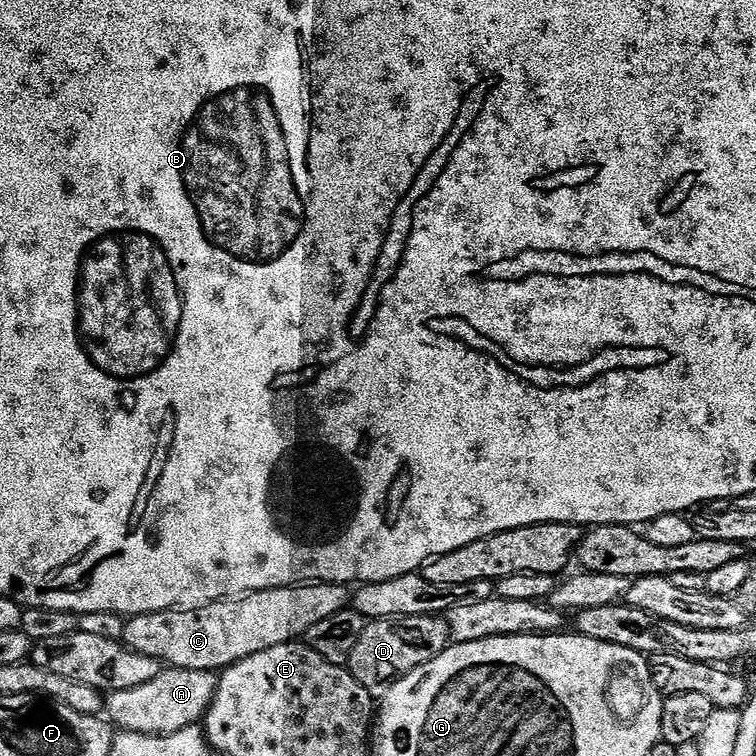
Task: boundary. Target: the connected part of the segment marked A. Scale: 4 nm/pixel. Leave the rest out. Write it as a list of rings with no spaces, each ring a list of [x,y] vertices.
[[[165,667],[148,682],[142,682],[140,686],[122,688],[117,692],[108,692],[106,696],[106,716],[117,729],[126,732],[138,732],[151,736],[165,736],[171,732],[177,732],[183,728],[191,728],[199,725],[208,713],[208,707],[216,693],[216,672],[207,672],[205,668],[173,668]]]

